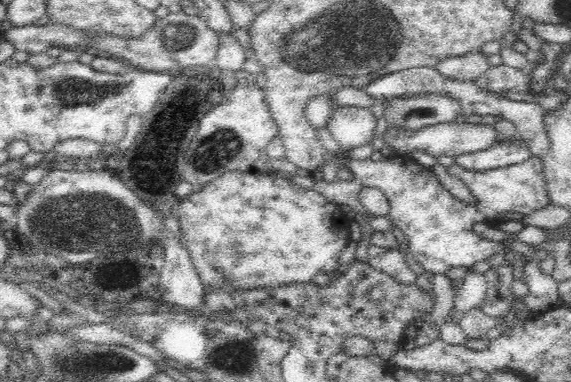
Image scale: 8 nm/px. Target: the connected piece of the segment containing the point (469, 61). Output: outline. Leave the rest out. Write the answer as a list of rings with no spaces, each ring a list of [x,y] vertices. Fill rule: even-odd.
[[[475,50],[464,56],[455,56],[441,60],[437,71],[452,80],[472,80],[482,76],[490,68],[488,55],[481,50]]]

